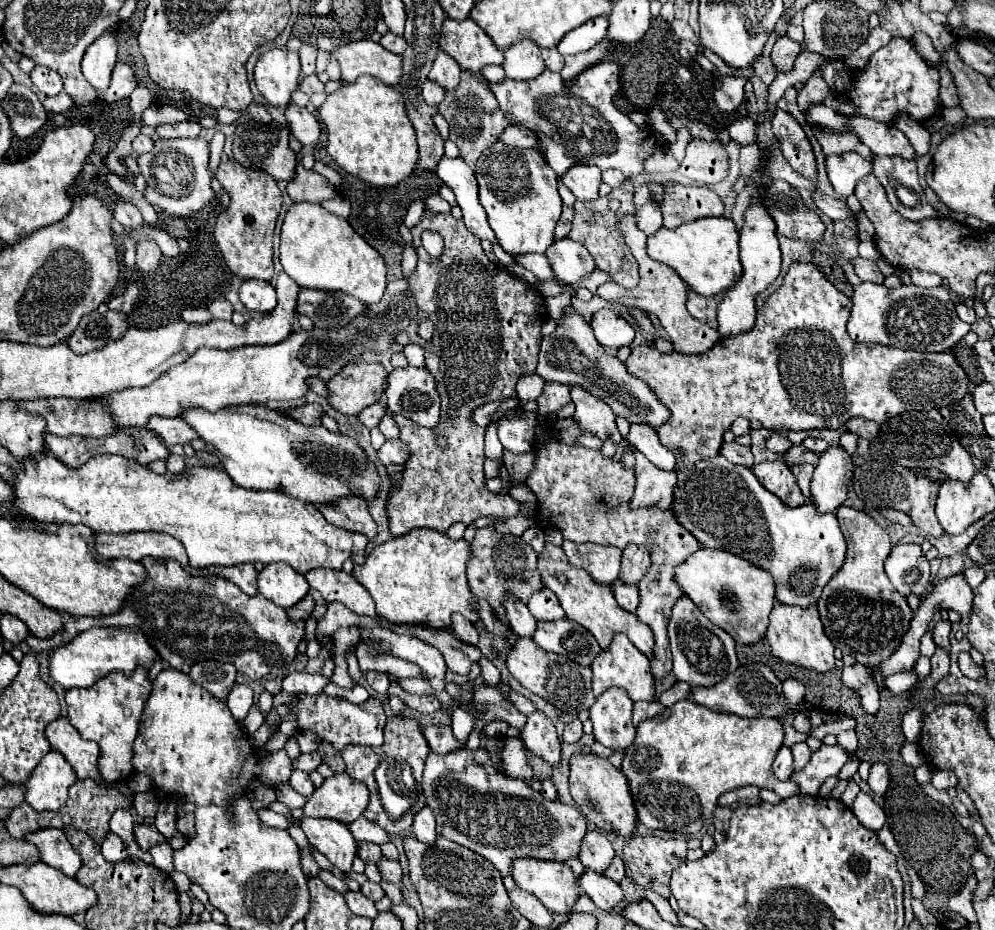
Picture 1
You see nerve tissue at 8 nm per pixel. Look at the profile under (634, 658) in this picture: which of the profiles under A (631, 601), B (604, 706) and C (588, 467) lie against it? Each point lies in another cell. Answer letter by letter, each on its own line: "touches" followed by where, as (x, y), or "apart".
A: apart
B: touches (619, 687)
C: touches (650, 669)

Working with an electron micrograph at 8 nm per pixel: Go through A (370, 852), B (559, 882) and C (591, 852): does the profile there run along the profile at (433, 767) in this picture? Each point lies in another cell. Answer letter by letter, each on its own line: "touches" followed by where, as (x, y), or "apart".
A: apart
B: touches (534, 858)
C: touches (580, 843)

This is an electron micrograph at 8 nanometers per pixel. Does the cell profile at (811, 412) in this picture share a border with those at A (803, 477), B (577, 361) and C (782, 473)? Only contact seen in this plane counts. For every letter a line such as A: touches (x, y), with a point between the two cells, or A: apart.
A: apart
B: touches (651, 391)
C: apart

